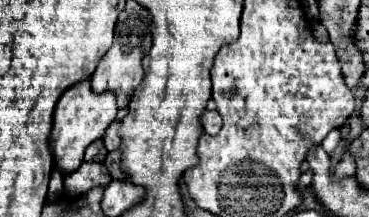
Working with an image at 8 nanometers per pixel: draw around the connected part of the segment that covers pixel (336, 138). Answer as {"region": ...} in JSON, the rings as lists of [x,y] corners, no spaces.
{"region":[[[332,129],[332,131],[324,137],[324,141],[322,141],[322,149],[324,149],[326,153],[332,153],[338,143],[340,143],[340,131],[338,131],[338,129],[336,129],[336,131]]]}

